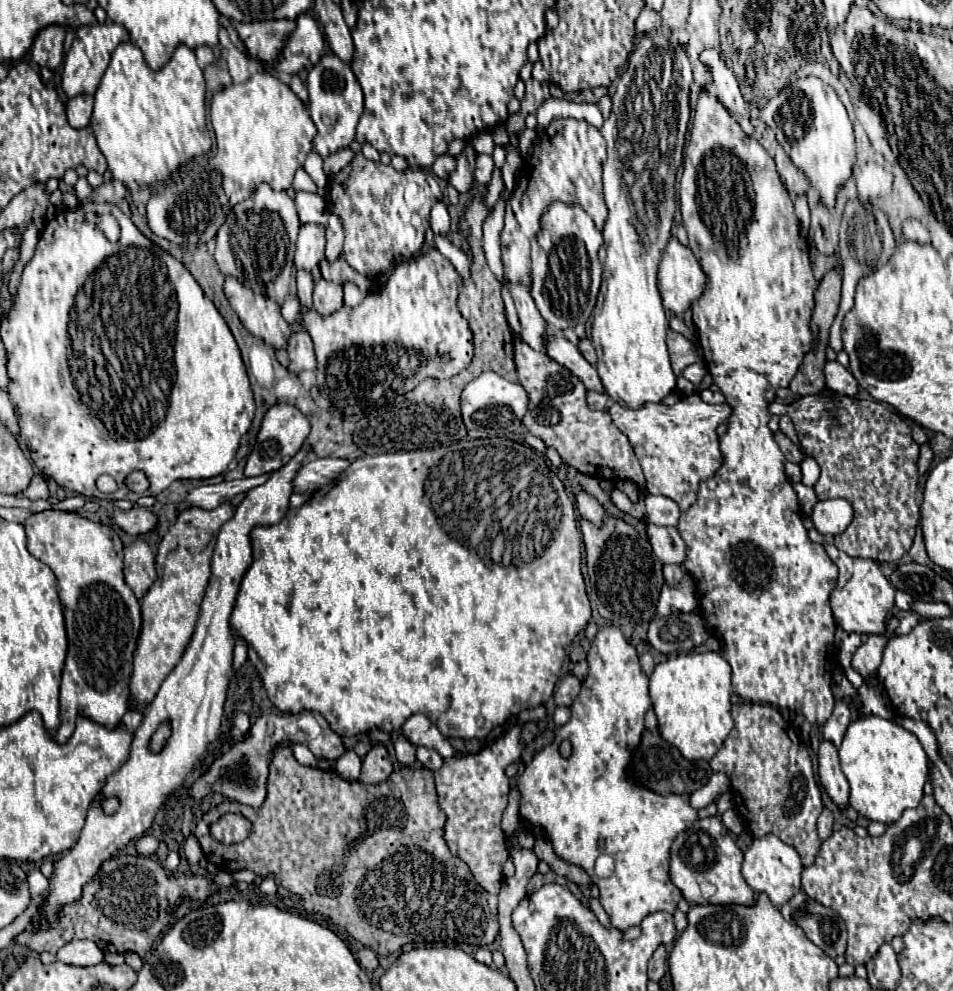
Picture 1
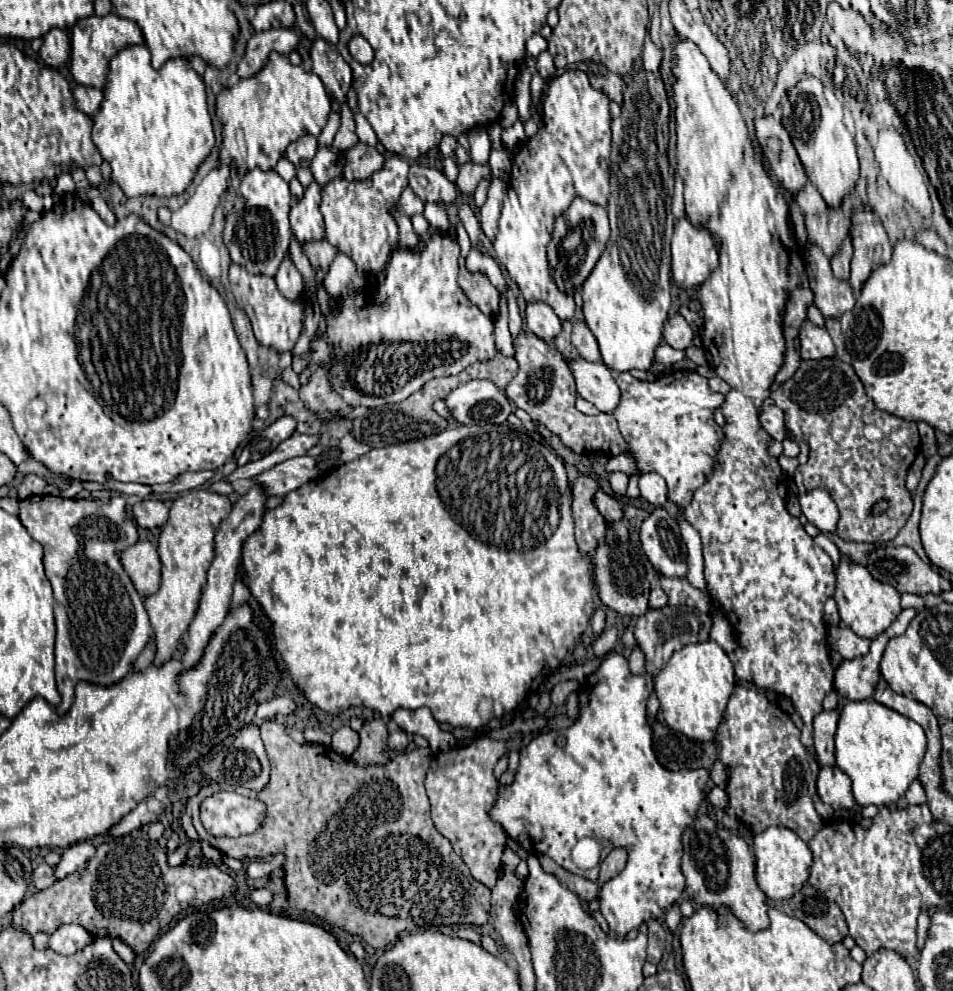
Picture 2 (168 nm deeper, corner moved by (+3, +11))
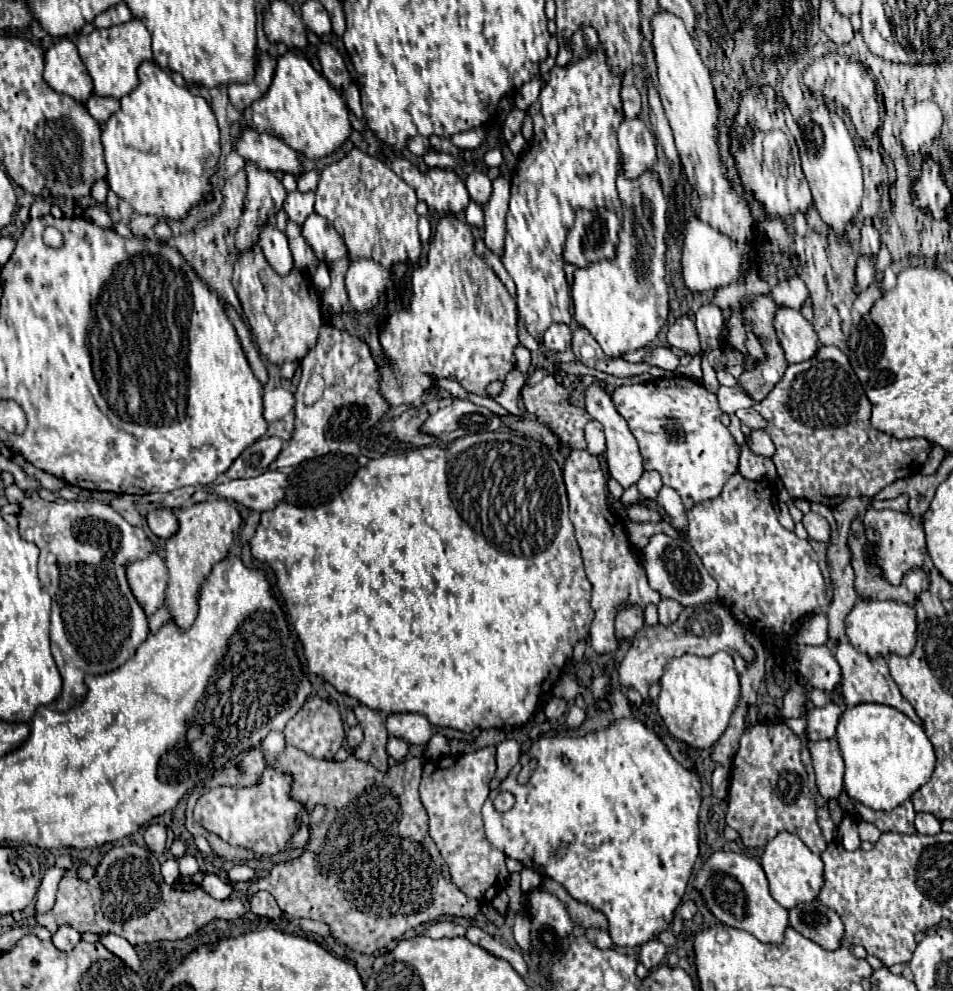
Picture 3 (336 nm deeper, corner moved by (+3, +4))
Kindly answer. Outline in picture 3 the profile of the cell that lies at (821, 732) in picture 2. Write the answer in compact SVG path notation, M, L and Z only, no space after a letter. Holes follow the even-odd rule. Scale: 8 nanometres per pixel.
M828 702L822 708L810 706L810 710L806 714L808 738L810 740L824 740L824 738L836 736L836 726L838 726L840 714L842 714L842 710L834 702Z

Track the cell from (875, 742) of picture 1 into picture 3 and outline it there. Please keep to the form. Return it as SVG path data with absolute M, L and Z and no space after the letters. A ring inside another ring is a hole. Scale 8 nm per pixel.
M858 704L846 710L838 722L836 740L846 766L844 790L872 810L894 810L922 788L936 768L936 754L924 728L892 706Z

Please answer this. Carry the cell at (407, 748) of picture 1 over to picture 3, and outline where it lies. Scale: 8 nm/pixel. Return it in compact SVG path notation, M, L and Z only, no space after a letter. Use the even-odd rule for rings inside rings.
M396 736L388 738L388 756L394 760L402 760L408 754L408 744Z

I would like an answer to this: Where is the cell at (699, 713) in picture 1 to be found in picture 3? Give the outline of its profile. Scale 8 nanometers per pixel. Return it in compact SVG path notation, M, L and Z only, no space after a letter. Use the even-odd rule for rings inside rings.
M716 652L710 658L700 658L694 654L674 658L660 678L660 686L662 690L656 704L668 732L700 750L710 748L722 736L740 700L738 672L734 670L734 660L728 652Z

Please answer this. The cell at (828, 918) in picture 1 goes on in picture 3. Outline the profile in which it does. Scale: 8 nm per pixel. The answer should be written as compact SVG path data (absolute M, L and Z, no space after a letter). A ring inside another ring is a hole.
M812 900L790 910L790 926L804 938L820 944L826 950L836 950L842 944L844 924L836 912Z

